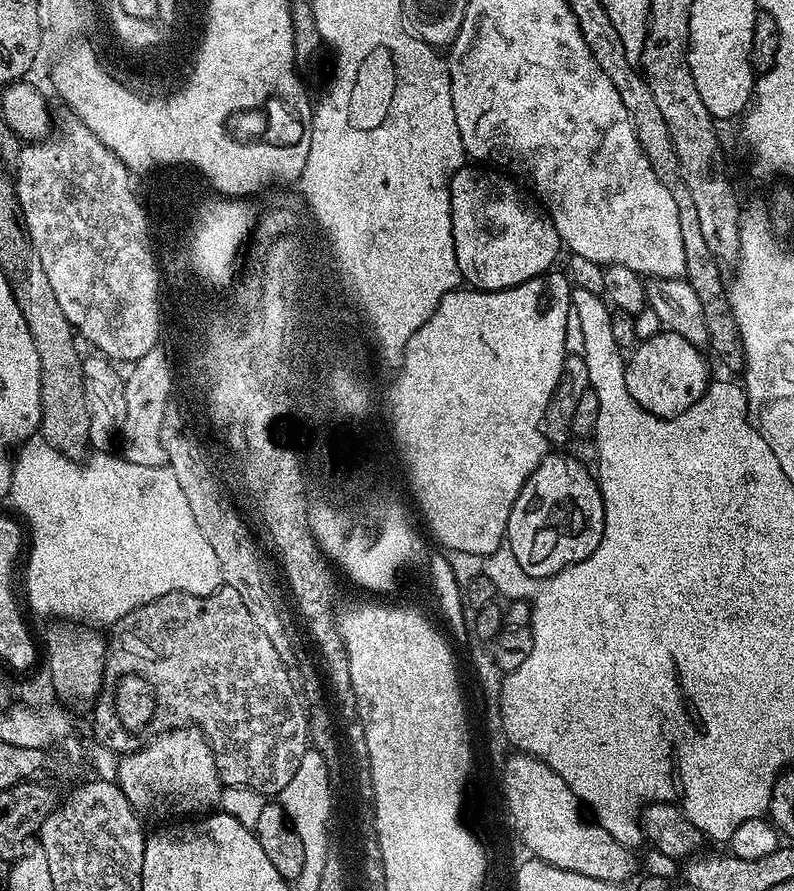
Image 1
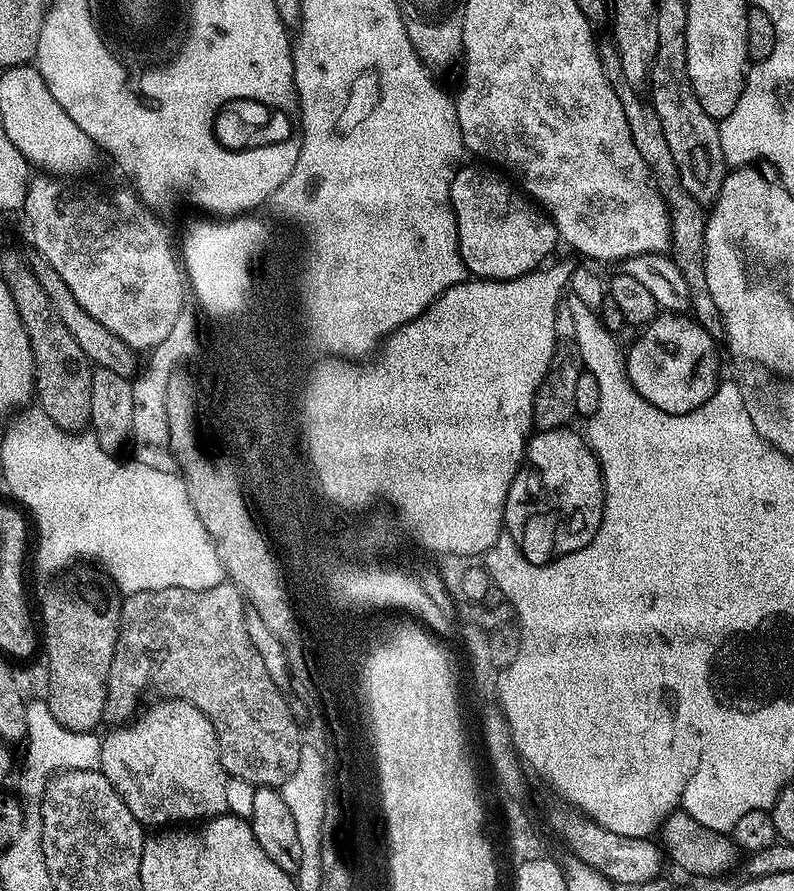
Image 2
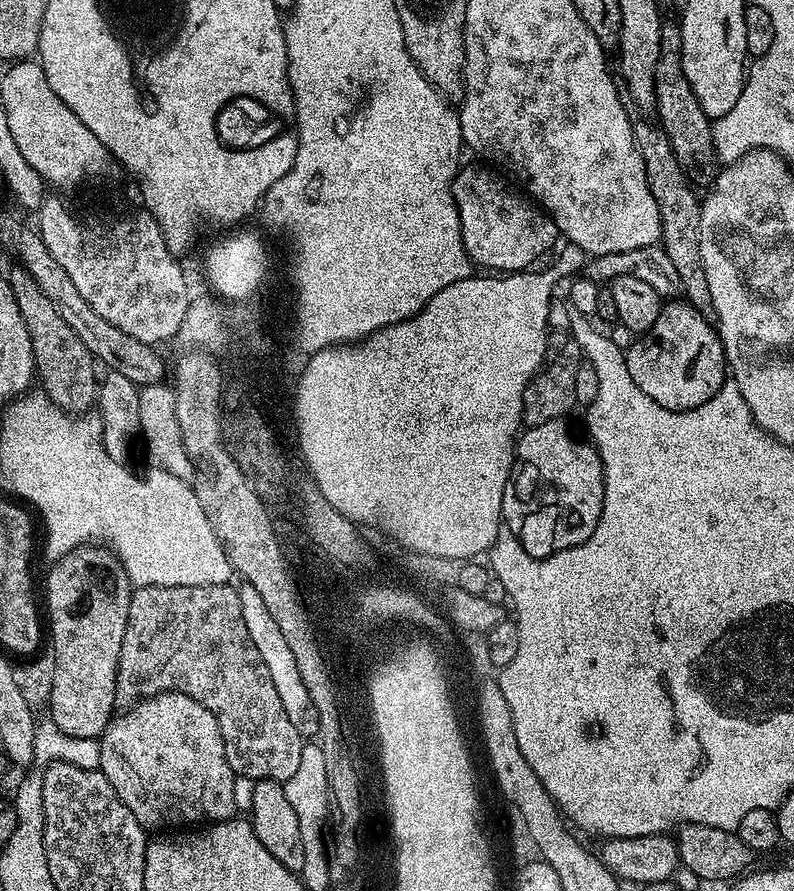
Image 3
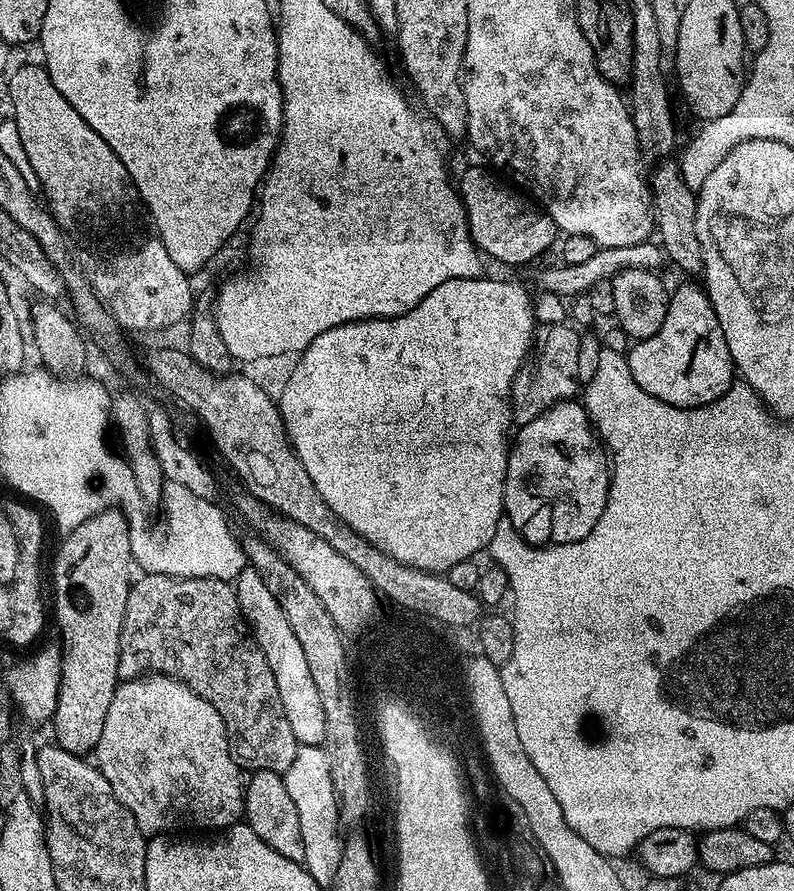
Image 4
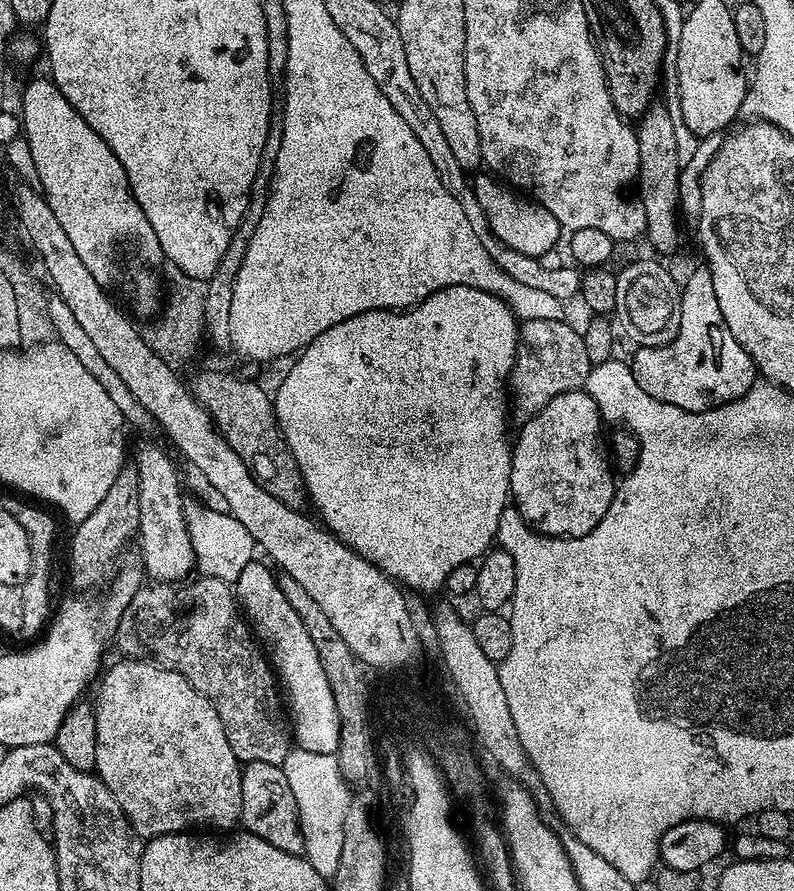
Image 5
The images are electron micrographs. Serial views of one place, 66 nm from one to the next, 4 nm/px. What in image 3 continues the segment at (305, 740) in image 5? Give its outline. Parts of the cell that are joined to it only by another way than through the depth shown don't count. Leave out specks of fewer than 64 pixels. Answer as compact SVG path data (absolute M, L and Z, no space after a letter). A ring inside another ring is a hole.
M244 582L239 585L238 591L242 602L242 622L246 622L246 634L250 634L250 642L254 642L258 654L262 654L262 662L266 662L266 670L270 670L270 678L274 681L274 686L278 686L278 698L282 698L286 715L290 718L290 722L294 722L301 736L311 737L317 731L319 716L311 704L310 695L299 673L294 654L287 645L285 635L270 616L269 610L266 610L266 605L254 586Z

